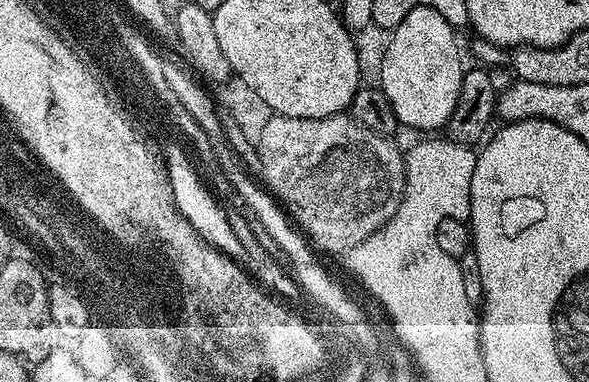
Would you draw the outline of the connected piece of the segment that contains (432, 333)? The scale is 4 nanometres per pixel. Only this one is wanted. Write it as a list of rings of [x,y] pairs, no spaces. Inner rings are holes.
[[[421,141],[418,145],[413,145],[410,149],[407,149],[405,153],[405,194],[401,200],[401,206],[397,208],[393,218],[384,227],[379,231],[375,231],[367,239],[363,239],[363,243],[359,243],[354,249],[349,250],[347,260],[349,260],[350,267],[353,268],[354,275],[365,284],[364,292],[366,294],[377,294],[377,296],[381,296],[382,300],[385,301],[389,318],[392,321],[393,332],[396,334],[398,340],[401,341],[409,335],[413,341],[429,341],[429,347],[431,347],[431,343],[439,345],[439,339],[445,339],[443,345],[451,345],[451,349],[481,349],[479,317],[475,312],[475,305],[467,299],[458,258],[447,255],[447,251],[439,251],[439,243],[437,242],[437,228],[439,227],[439,223],[443,223],[443,219],[453,217],[457,221],[469,221],[469,212],[471,211],[471,175],[475,175],[477,153],[473,151],[445,153],[446,142],[442,141]]]

